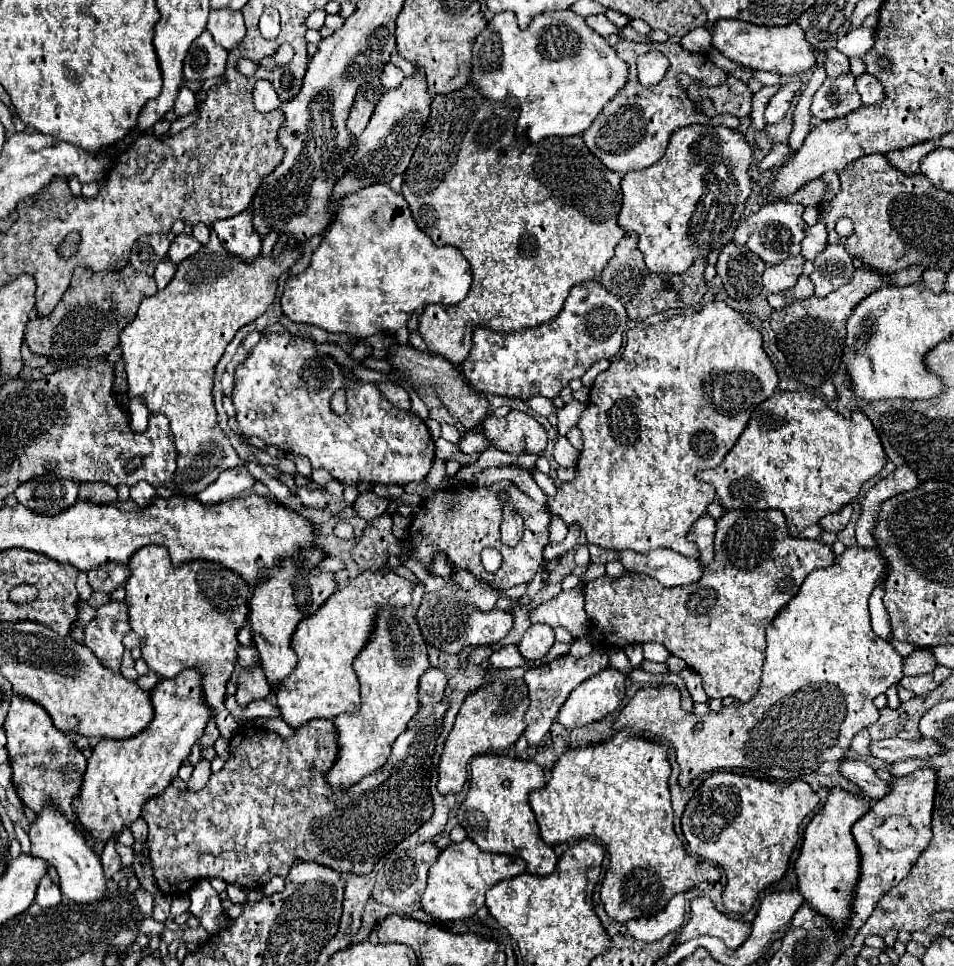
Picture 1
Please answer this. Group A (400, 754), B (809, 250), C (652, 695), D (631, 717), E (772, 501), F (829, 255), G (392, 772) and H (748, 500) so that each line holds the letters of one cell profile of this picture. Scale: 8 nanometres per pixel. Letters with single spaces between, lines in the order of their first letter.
A G
B
C D
E H
F

